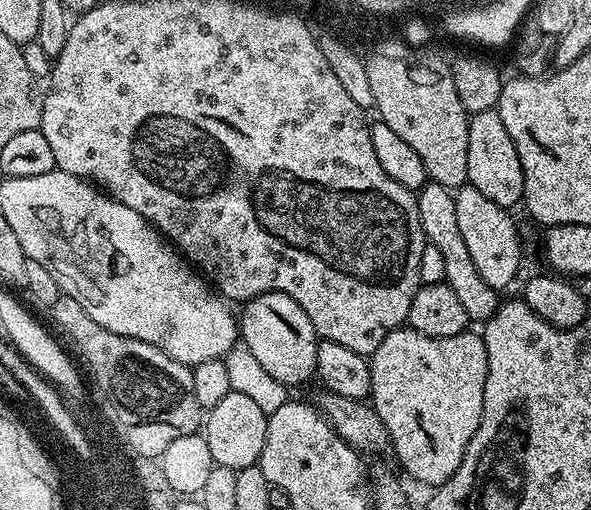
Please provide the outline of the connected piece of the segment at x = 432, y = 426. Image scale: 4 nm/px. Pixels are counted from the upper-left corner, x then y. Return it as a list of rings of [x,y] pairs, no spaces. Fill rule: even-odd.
[[[409,328],[393,330],[384,336],[384,340],[380,340],[380,348],[369,355],[368,361],[368,398],[380,420],[384,420],[384,428],[388,428],[393,457],[398,457],[402,464],[401,473],[423,482],[429,488],[443,486],[454,475],[456,468],[460,468],[460,460],[464,460],[464,452],[480,424],[488,372],[485,337],[481,333],[467,332],[447,338],[433,338]]]

